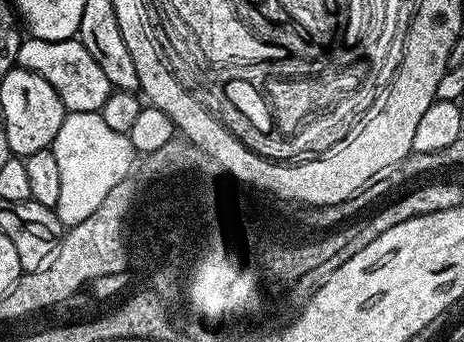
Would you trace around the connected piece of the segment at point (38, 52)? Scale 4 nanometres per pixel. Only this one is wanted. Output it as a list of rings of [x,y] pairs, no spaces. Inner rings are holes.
[[[31,37],[25,38],[18,49],[16,66],[24,67],[27,71],[38,73],[38,77],[46,77],[50,85],[64,102],[65,112],[98,111],[112,96],[114,88],[106,81],[106,73],[98,66],[98,61],[86,53],[79,38],[63,39],[62,41],[42,41]]]

